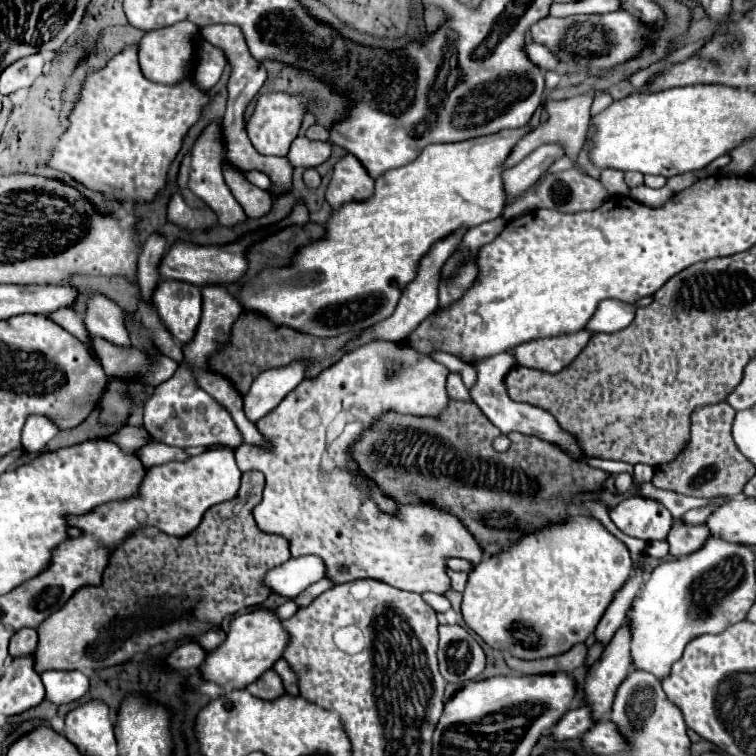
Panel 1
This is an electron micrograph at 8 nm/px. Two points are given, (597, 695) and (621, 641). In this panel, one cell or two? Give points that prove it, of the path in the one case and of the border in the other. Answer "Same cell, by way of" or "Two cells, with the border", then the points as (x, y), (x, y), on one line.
Same cell, by way of (602, 673)

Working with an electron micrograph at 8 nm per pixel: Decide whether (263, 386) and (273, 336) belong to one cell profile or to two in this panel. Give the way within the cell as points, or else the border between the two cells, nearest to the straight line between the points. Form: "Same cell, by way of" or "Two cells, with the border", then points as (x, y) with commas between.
Two cells, with the border (242, 395), (250, 390), (252, 383), (264, 371), (285, 367), (295, 360), (303, 359), (309, 362), (306, 378)

